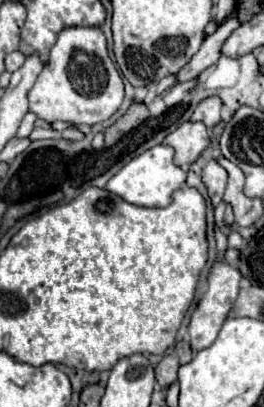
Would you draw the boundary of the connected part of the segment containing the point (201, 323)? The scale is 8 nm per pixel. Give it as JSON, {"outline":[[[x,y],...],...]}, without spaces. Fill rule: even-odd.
{"outline":[[[217,258],[211,266],[211,272],[207,276],[207,292],[203,294],[203,298],[199,300],[197,308],[193,310],[191,314],[191,322],[189,322],[189,336],[191,336],[191,346],[193,350],[203,350],[207,346],[213,344],[213,340],[217,338],[235,298],[237,298],[237,292],[239,292],[239,280],[241,280],[241,274],[237,268],[233,268],[231,264],[227,264],[225,260]]]}

